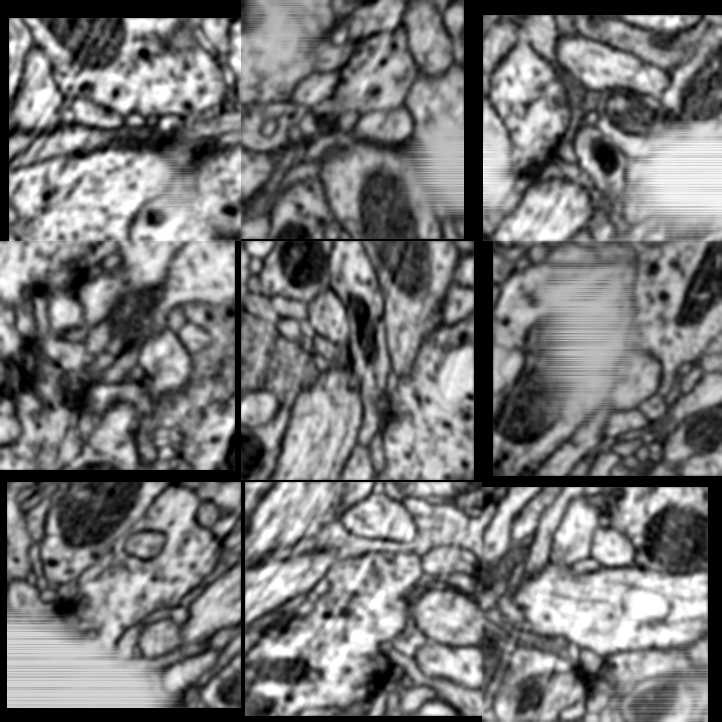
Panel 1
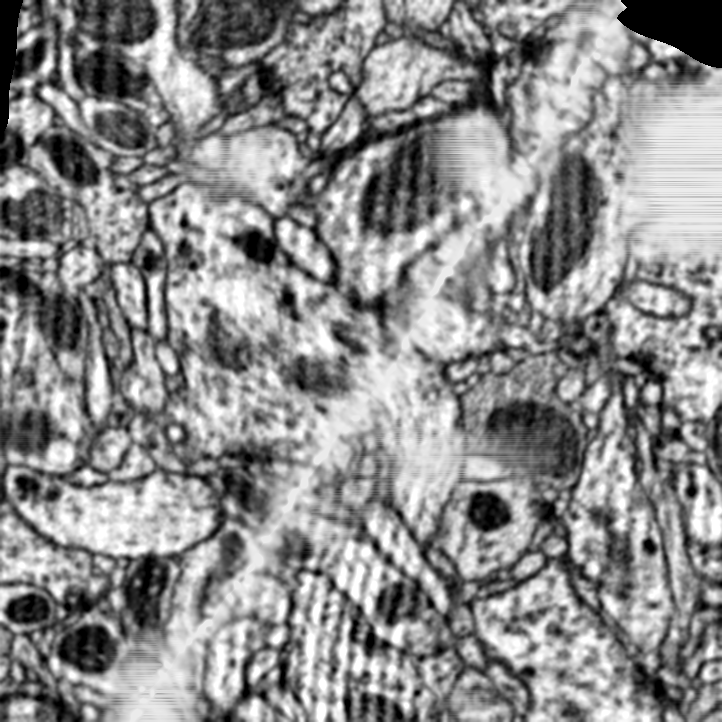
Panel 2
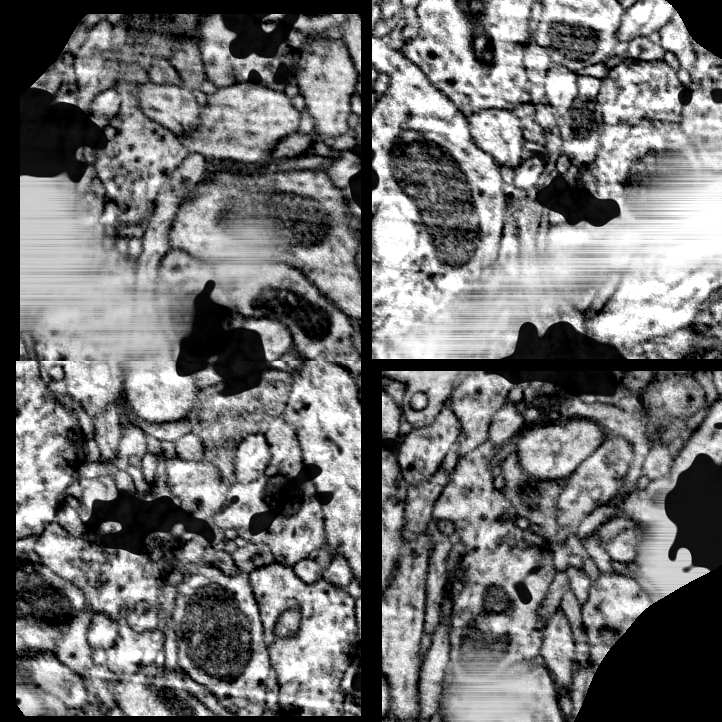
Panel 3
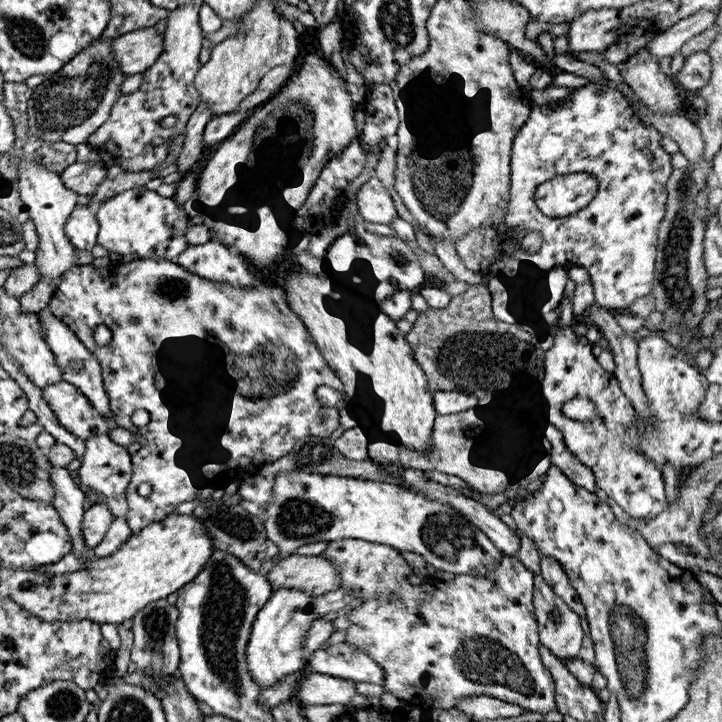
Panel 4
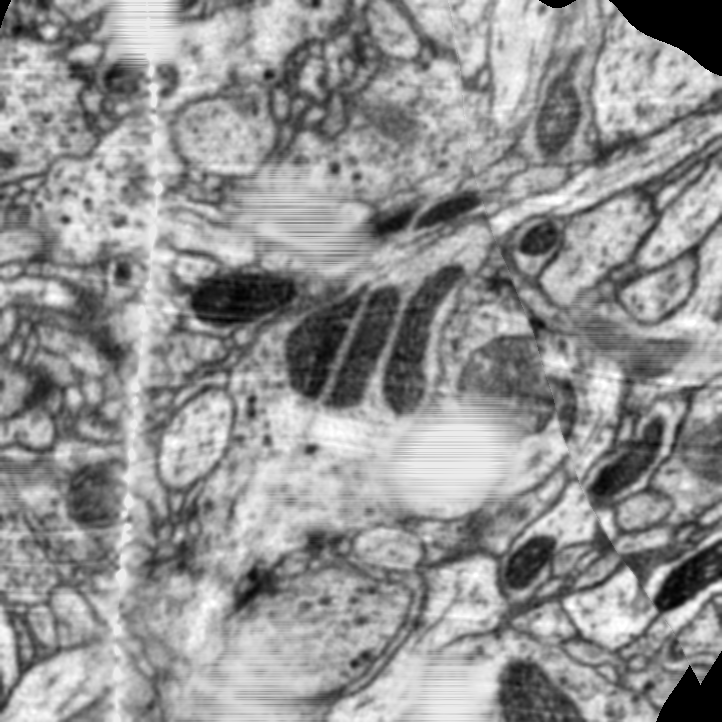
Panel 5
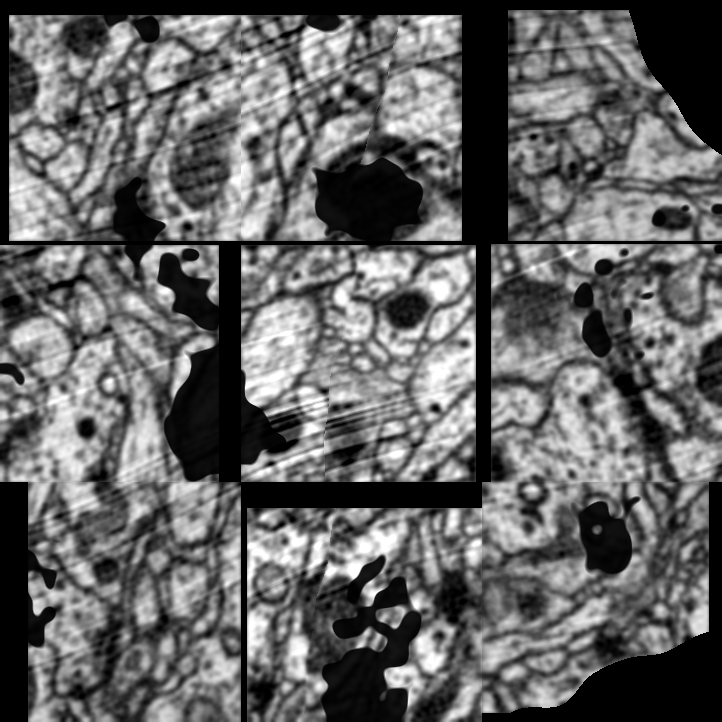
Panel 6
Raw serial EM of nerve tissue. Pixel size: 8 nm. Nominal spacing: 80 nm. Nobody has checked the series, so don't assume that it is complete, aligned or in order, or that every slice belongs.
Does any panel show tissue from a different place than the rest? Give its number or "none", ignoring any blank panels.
5

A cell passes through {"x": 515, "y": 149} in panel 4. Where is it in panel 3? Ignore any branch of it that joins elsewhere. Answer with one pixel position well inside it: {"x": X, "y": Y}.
{"x": 38, "y": 447}

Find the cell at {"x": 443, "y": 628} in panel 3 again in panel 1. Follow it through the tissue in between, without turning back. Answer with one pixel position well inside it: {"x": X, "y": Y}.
{"x": 180, "y": 677}

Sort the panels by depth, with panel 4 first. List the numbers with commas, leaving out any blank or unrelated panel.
4, 2, 6, 1, 3

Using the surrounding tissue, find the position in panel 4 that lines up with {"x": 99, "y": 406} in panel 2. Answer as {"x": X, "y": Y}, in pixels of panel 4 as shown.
{"x": 72, "y": 500}

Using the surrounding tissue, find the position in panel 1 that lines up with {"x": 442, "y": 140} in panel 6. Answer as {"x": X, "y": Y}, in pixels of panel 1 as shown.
{"x": 415, "y": 97}

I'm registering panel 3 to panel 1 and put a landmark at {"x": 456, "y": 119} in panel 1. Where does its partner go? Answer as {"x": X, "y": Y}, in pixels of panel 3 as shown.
{"x": 231, "y": 116}

